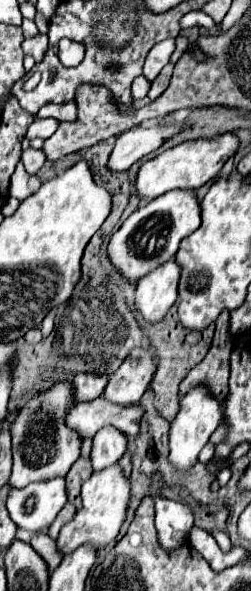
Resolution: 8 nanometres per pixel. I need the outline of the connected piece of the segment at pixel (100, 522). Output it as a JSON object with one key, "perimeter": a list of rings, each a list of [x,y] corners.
{"perimeter":[[[115,463],[99,473],[93,473],[89,477],[89,481],[83,483],[81,497],[83,497],[83,507],[77,511],[77,515],[67,525],[63,525],[63,529],[57,537],[57,547],[63,555],[75,551],[83,543],[93,543],[97,549],[101,549],[111,539],[117,537],[117,533],[125,521],[129,499],[131,499],[129,477],[125,477],[121,467]]]}

